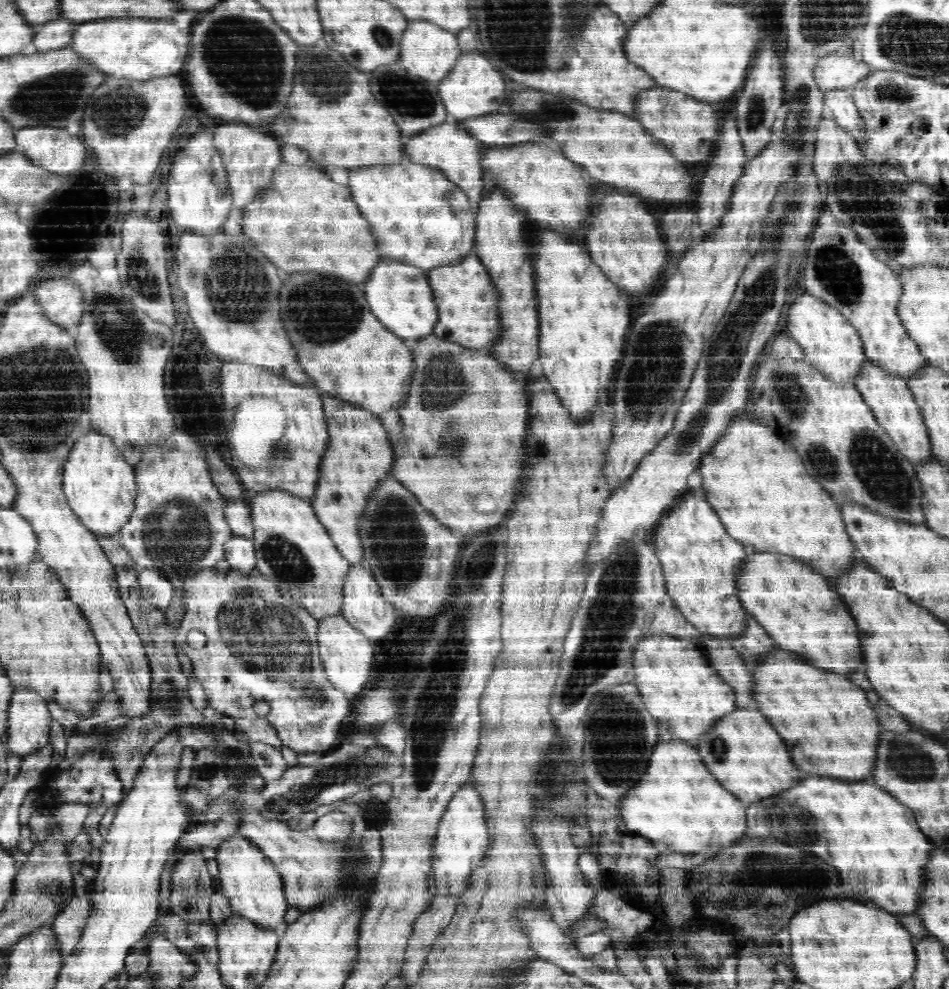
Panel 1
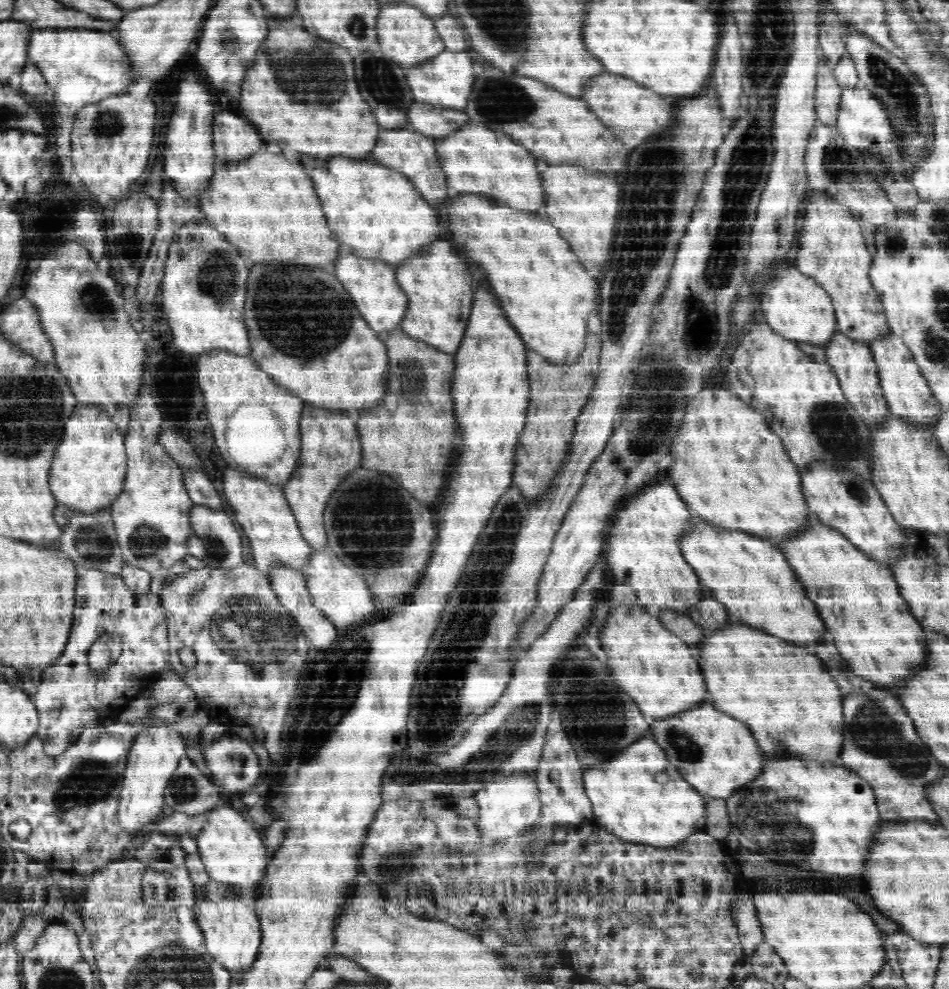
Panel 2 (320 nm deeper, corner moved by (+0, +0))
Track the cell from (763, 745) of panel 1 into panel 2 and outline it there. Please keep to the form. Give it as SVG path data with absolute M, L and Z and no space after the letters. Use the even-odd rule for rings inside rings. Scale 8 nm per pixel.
M702 702L696 708L680 715L654 722L654 740L668 752L668 760L676 764L680 776L688 780L700 794L712 798L728 798L736 788L754 780L762 772L764 758L750 728L732 716L718 712L712 703Z

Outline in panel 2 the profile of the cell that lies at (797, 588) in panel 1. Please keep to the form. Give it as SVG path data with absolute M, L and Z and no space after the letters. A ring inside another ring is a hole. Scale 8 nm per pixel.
M696 526L696 532L688 532L688 536L684 536L683 555L684 560L696 570L706 590L710 588L712 596L732 614L732 624L748 624L756 630L804 646L822 640L826 634L824 622L816 614L814 604L806 598L804 586L796 580L782 552L768 540L740 531Z

